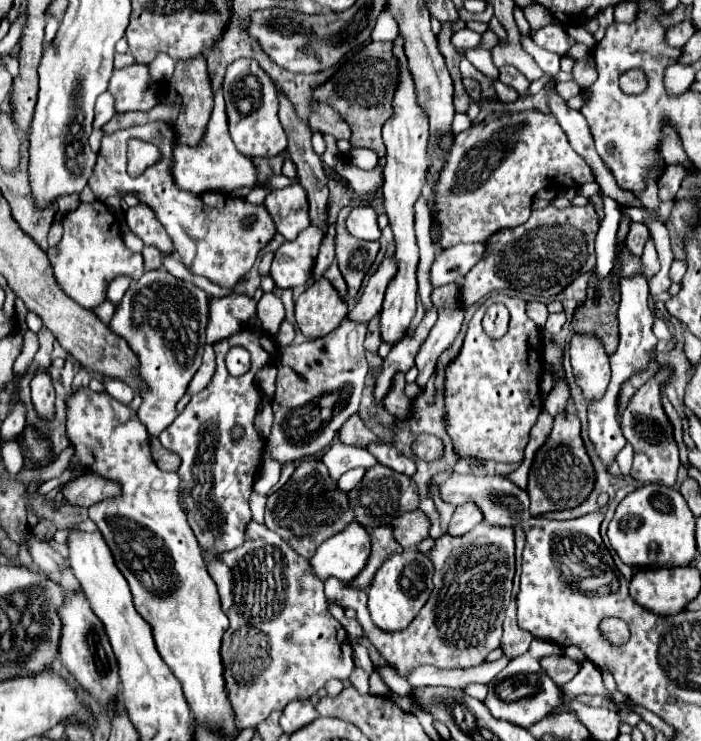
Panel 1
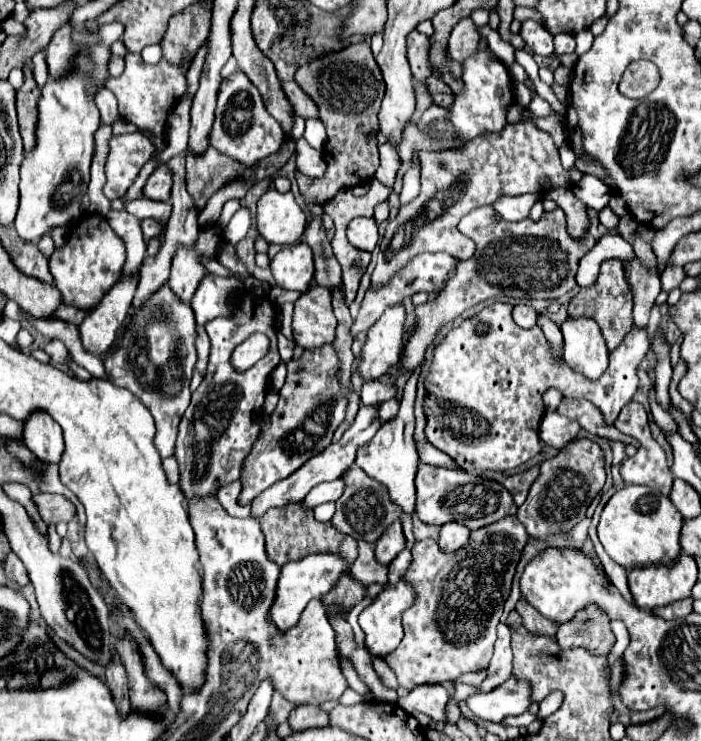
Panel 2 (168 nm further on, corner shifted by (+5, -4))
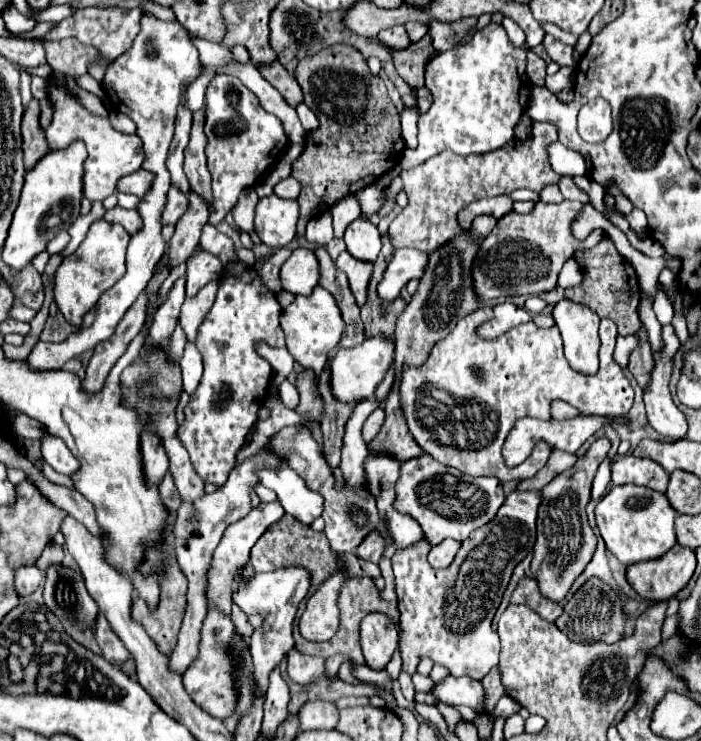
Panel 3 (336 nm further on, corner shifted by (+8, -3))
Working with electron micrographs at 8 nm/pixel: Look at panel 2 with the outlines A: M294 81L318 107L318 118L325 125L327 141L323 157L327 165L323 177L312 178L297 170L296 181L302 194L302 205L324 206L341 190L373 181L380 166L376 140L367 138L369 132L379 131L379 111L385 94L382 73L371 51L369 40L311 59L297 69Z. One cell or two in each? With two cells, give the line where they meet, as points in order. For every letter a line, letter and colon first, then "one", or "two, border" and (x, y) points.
A: one

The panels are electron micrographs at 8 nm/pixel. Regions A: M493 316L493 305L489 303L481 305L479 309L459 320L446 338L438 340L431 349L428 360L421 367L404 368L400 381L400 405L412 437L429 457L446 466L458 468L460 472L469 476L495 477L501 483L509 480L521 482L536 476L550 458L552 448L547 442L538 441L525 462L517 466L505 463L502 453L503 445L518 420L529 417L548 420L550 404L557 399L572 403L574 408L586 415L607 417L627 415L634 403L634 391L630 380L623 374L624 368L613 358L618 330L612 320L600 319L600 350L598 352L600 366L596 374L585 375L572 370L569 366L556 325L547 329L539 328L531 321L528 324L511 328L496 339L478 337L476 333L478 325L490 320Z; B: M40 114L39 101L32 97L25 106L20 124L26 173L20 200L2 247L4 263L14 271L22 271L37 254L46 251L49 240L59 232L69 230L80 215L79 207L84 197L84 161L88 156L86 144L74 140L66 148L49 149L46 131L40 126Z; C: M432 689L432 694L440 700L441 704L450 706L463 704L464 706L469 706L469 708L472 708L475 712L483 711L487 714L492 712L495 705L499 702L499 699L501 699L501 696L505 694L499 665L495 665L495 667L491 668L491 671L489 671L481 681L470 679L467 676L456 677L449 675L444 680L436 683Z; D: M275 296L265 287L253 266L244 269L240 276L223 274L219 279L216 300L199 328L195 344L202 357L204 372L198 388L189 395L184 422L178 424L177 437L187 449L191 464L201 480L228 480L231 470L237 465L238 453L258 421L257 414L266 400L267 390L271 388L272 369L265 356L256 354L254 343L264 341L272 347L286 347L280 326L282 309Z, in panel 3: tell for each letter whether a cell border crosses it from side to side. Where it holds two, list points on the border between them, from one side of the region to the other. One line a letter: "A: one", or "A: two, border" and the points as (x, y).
A: one
B: two, border (50, 149), (31, 167), (26, 169)
C: two, border (481, 681), (484, 693), (483, 710)
D: one

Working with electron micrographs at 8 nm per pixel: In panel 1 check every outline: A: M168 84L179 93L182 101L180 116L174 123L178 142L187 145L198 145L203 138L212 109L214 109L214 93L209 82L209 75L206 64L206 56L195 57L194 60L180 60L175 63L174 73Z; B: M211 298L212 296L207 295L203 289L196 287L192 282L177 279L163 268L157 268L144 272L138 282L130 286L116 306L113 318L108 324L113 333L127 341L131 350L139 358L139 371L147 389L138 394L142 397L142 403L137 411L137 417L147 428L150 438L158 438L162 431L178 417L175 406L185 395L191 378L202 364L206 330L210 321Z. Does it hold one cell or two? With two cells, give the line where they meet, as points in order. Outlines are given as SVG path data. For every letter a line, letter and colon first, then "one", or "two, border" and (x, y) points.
A: one
B: one

